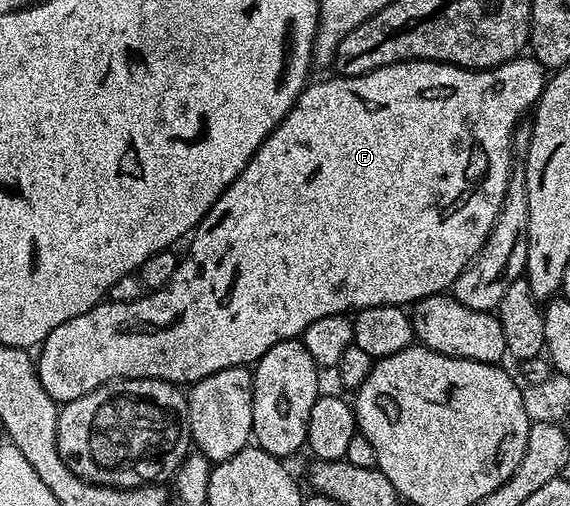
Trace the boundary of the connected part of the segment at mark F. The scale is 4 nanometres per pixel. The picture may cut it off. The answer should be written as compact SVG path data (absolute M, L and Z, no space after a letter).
M518 55L512 61L498 65L496 69L461 69L457 65L447 65L443 61L400 61L394 65L373 69L362 77L333 75L330 81L314 80L306 85L305 90L299 95L299 99L293 105L293 110L281 120L281 124L275 127L275 131L269 133L268 139L258 147L255 155L247 163L247 167L243 167L243 171L227 186L223 191L223 195L219 195L219 199L211 207L211 211L207 211L205 218L197 224L197 228L191 234L193 242L189 245L189 257L182 256L178 260L175 275L171 275L171 279L163 288L146 292L138 301L132 301L131 303L115 303L114 301L106 300L83 315L75 315L75 319L67 319L67 323L59 323L59 327L55 327L55 331L51 331L51 335L47 335L47 339L42 341L39 346L41 354L36 354L35 357L37 376L40 377L43 383L43 391L47 391L47 395L51 395L53 401L64 403L79 399L83 395L95 391L100 385L106 385L108 381L119 381L130 377L154 377L160 381L172 381L174 385L181 387L186 383L203 379L207 375L215 375L215 371L223 371L236 365L252 366L260 357L267 355L267 351L271 351L271 347L275 347L275 343L283 343L284 341L300 338L302 333L307 331L307 327L310 327L311 323L315 323L317 319L323 319L324 316L349 315L358 309L383 307L384 305L409 307L423 300L424 297L436 297L452 290L455 279L459 279L459 275L464 269L472 266L474 259L477 257L477 252L483 247L489 237L489 233L493 229L493 224L497 221L499 211L503 207L503 199L505 198L505 192L509 186L509 178L511 176L509 149L511 150L514 130L516 130L518 125L522 124L524 117L521 116L525 112L526 116L536 106L542 91L545 89L546 80L547 70L545 66L532 55Z

